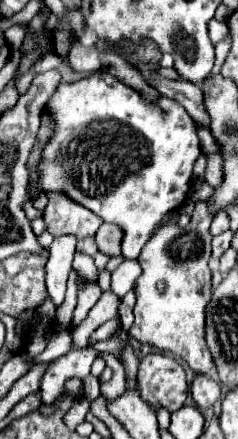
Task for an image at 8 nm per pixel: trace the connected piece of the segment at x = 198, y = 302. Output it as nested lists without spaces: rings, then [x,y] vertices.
[[[208,202],[196,204],[188,226],[178,226],[176,218],[178,212],[154,232],[140,254],[142,274],[134,284],[134,324],[128,334],[140,344],[182,358],[196,374],[206,374],[214,366],[204,340],[204,308],[212,296],[208,268],[212,240],[208,226],[212,218],[208,216]]]

